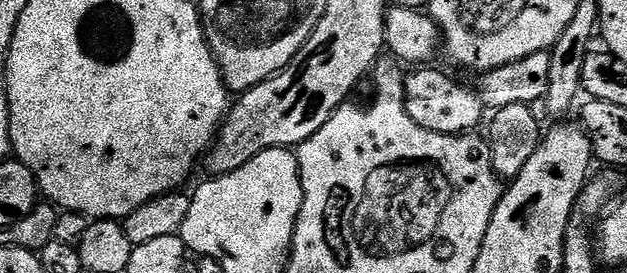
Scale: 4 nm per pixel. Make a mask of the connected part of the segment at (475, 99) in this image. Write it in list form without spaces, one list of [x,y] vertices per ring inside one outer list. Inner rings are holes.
[[[421,65],[405,75],[405,108],[407,113],[423,129],[437,133],[458,135],[469,133],[477,127],[487,115],[487,107],[480,94],[469,87],[464,87],[457,79],[436,71],[433,65]]]

